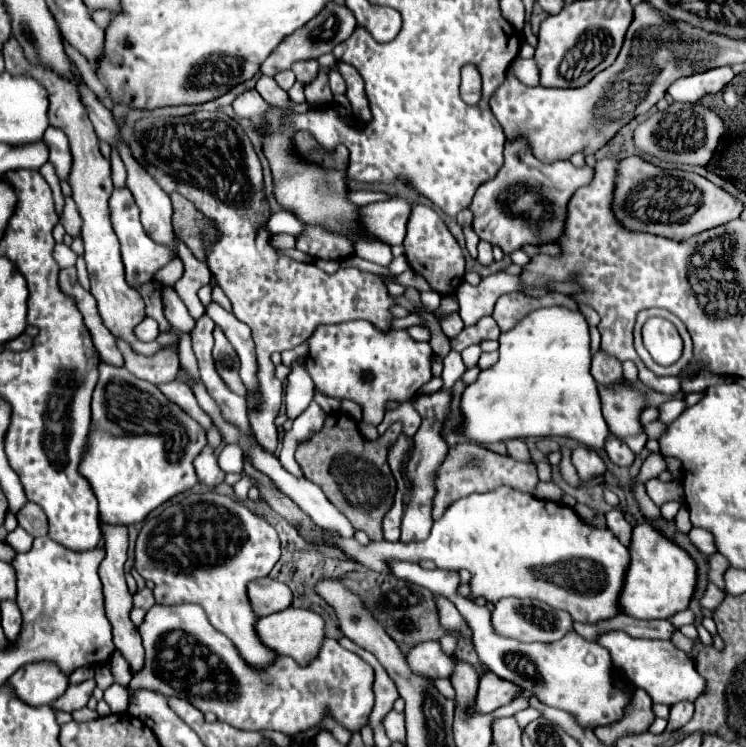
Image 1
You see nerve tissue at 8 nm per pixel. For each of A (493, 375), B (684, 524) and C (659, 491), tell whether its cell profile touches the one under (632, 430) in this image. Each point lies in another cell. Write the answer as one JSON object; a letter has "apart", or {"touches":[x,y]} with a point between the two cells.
{"A":{"touches":[601,410]},"B":"apart","C":"apart"}

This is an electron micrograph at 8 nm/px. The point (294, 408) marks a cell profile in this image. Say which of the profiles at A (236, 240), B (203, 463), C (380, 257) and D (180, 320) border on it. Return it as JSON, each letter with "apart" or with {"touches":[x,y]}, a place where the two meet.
{"A":{"touches":[282,400]},"B":"apart","C":"apart","D":"apart"}

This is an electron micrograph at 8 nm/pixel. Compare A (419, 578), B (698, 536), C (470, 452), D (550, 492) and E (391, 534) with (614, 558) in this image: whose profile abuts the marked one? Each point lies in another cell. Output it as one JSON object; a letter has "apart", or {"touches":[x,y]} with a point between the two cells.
{"A":{"touches":[400,561]},"B":"apart","C":{"touches":[472,493]},"D":{"touches":[544,499]},"E":{"touches":[391,541]}}

